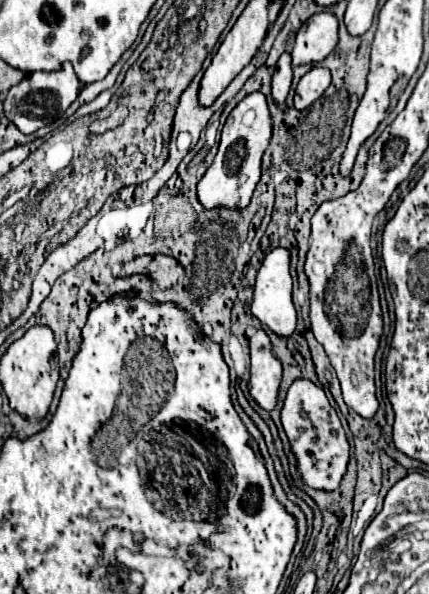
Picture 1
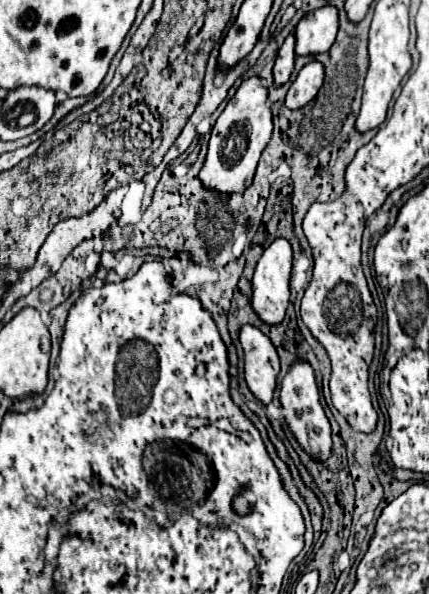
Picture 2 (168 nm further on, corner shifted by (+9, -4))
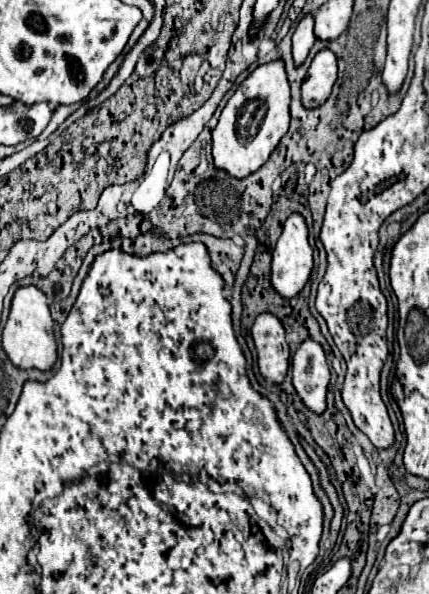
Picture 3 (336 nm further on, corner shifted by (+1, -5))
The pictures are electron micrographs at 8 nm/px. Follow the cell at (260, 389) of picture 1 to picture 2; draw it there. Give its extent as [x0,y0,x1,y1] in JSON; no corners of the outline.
[239,325,279,405]

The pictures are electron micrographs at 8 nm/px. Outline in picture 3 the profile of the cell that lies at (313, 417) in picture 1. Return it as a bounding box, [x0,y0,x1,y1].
[291,340,329,414]

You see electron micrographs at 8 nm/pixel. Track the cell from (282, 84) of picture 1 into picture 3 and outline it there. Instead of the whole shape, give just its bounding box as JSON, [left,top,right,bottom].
[293,16,315,66]

